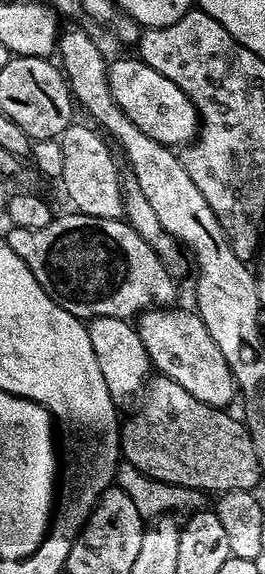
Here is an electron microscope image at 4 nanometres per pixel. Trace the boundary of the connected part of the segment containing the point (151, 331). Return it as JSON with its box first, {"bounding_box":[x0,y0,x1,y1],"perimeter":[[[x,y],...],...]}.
{"bounding_box":[135,306,239,409],"perimeter":[[[181,306],[150,308],[149,311],[142,312],[136,317],[135,327],[147,352],[150,365],[160,375],[171,378],[171,382],[179,382],[179,386],[183,386],[183,390],[187,390],[187,394],[191,394],[191,398],[199,398],[199,402],[203,402],[207,406],[223,409],[230,407],[229,403],[232,402],[233,396],[235,400],[239,389],[233,382],[233,375],[227,366],[227,358],[223,358],[219,346],[215,346],[215,338],[211,338],[211,334],[207,334],[207,326],[203,326],[201,317],[197,315],[196,311],[184,312]]]}

